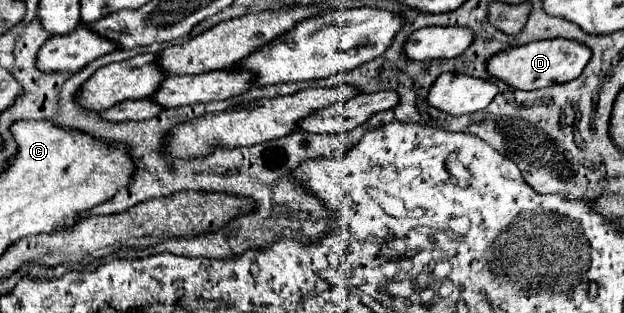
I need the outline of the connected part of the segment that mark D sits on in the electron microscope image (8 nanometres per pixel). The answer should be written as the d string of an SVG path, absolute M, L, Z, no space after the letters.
M555 38L555 40L529 42L525 46L501 50L493 54L491 60L485 62L485 66L487 66L489 76L503 80L515 90L537 90L537 88L545 88L551 84L563 84L563 82L575 80L583 72L589 58L591 58L591 50L585 44Z

